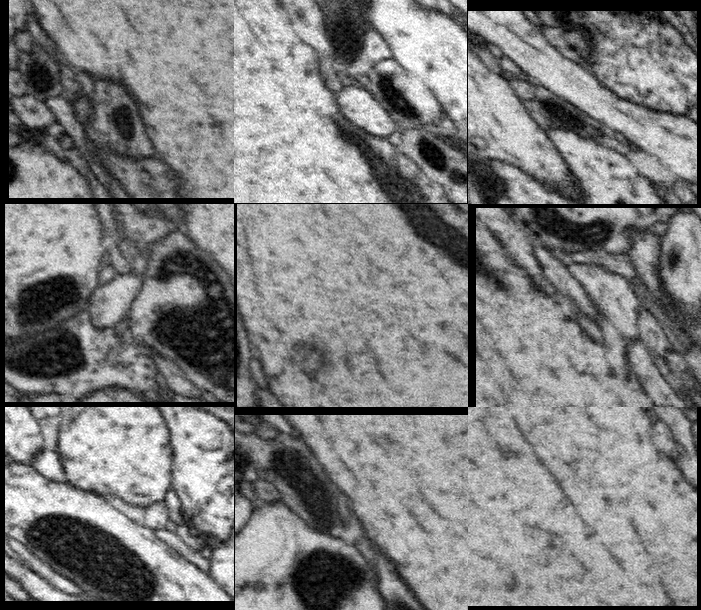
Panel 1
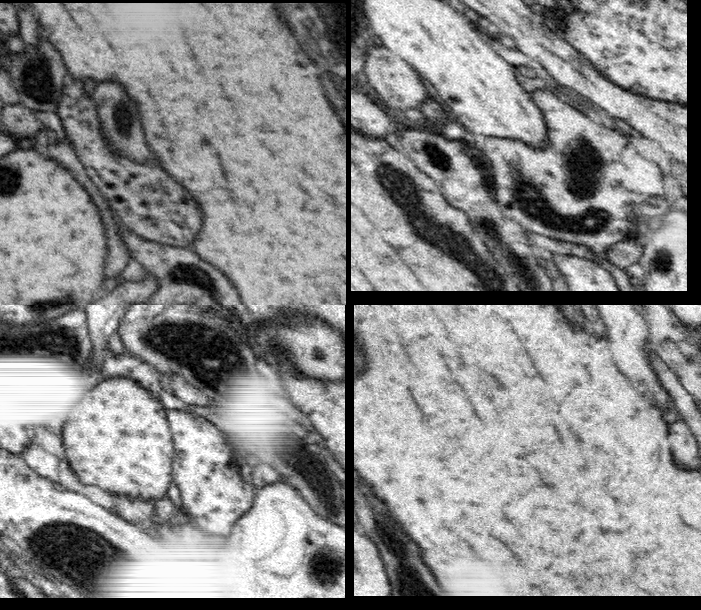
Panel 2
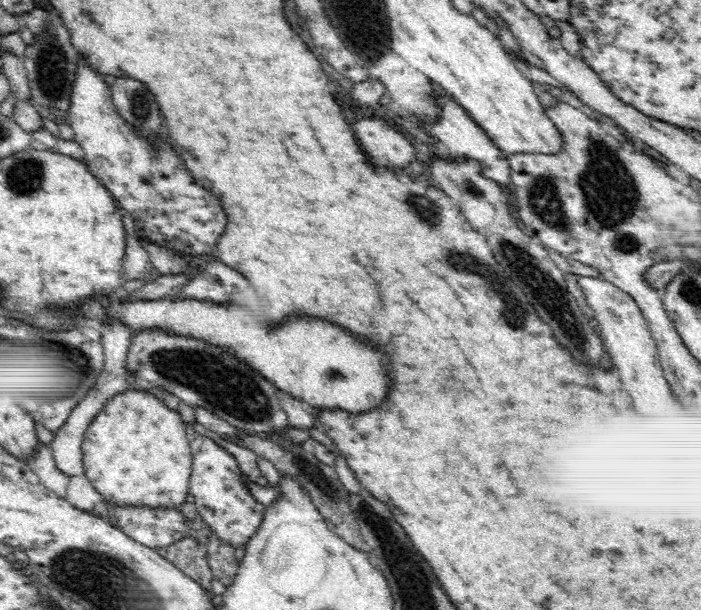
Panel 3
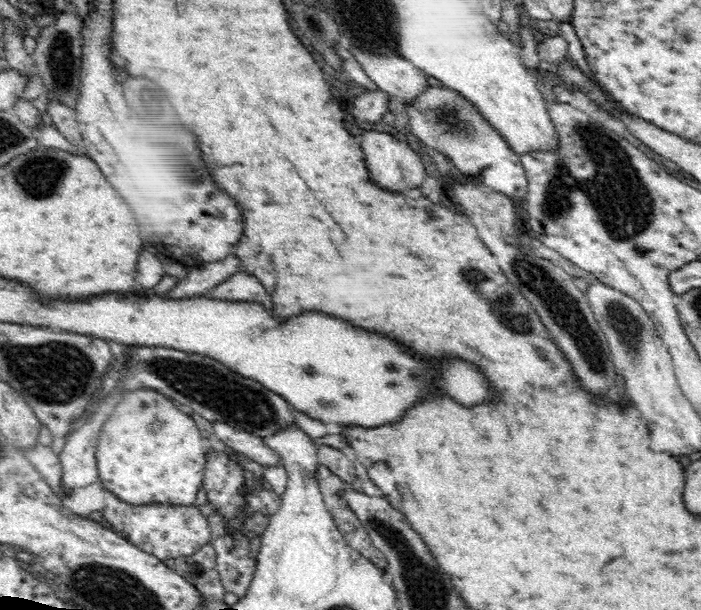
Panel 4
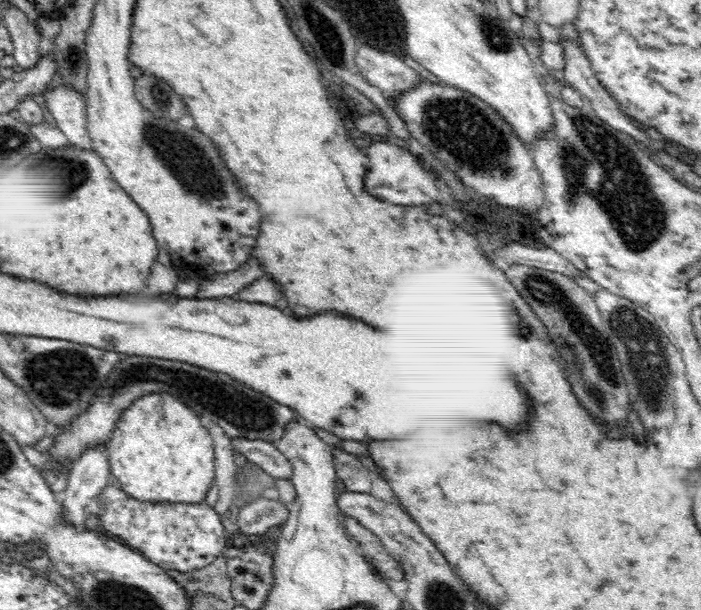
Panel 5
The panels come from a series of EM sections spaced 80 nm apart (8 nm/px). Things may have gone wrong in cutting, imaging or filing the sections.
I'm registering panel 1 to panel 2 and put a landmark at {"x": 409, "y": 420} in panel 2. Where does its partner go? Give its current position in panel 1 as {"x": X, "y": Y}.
{"x": 407, "y": 443}

